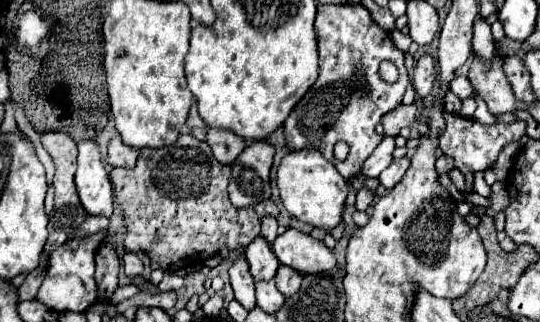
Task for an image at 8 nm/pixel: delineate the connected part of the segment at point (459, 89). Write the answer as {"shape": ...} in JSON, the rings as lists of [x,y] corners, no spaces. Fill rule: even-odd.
{"shape":[[[456,76],[456,78],[454,78],[454,82],[452,82],[452,92],[454,92],[458,98],[462,98],[462,100],[476,96],[476,92],[474,92],[474,88],[472,88],[472,84],[470,84],[470,80],[468,80],[466,76]]]}

